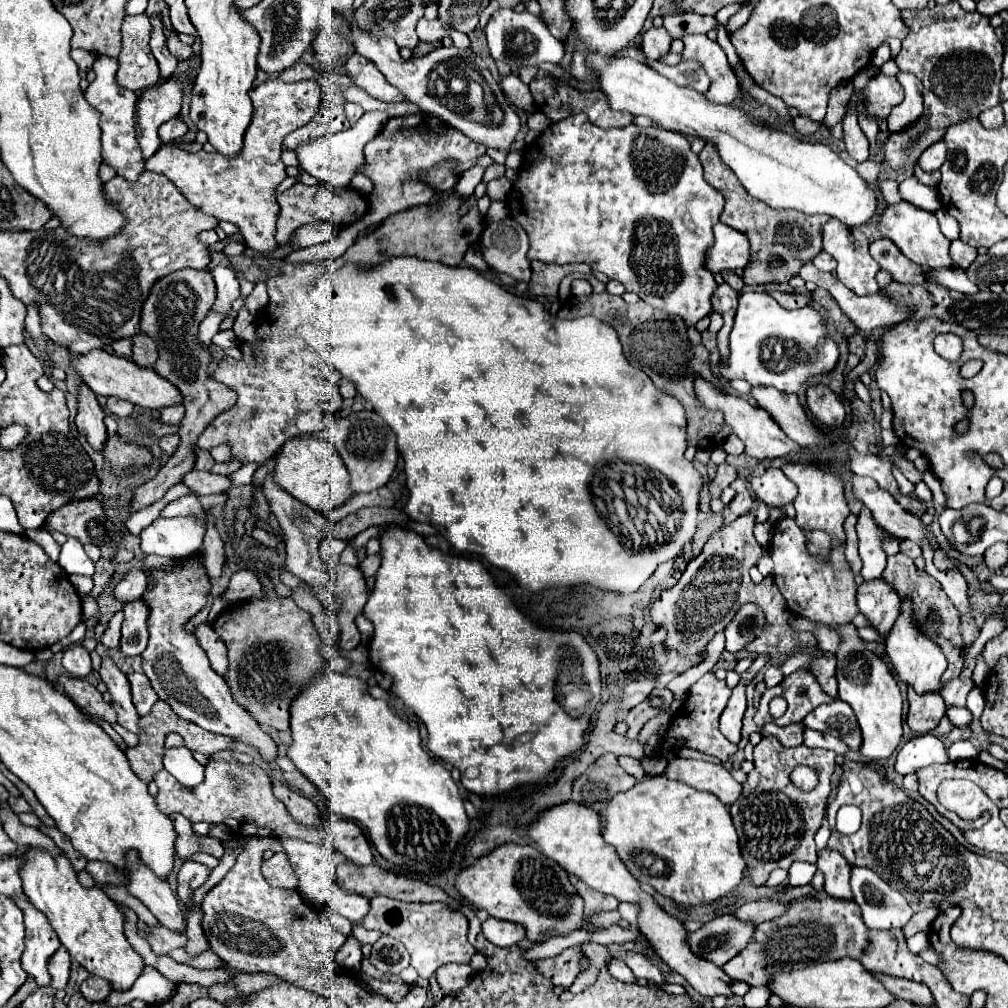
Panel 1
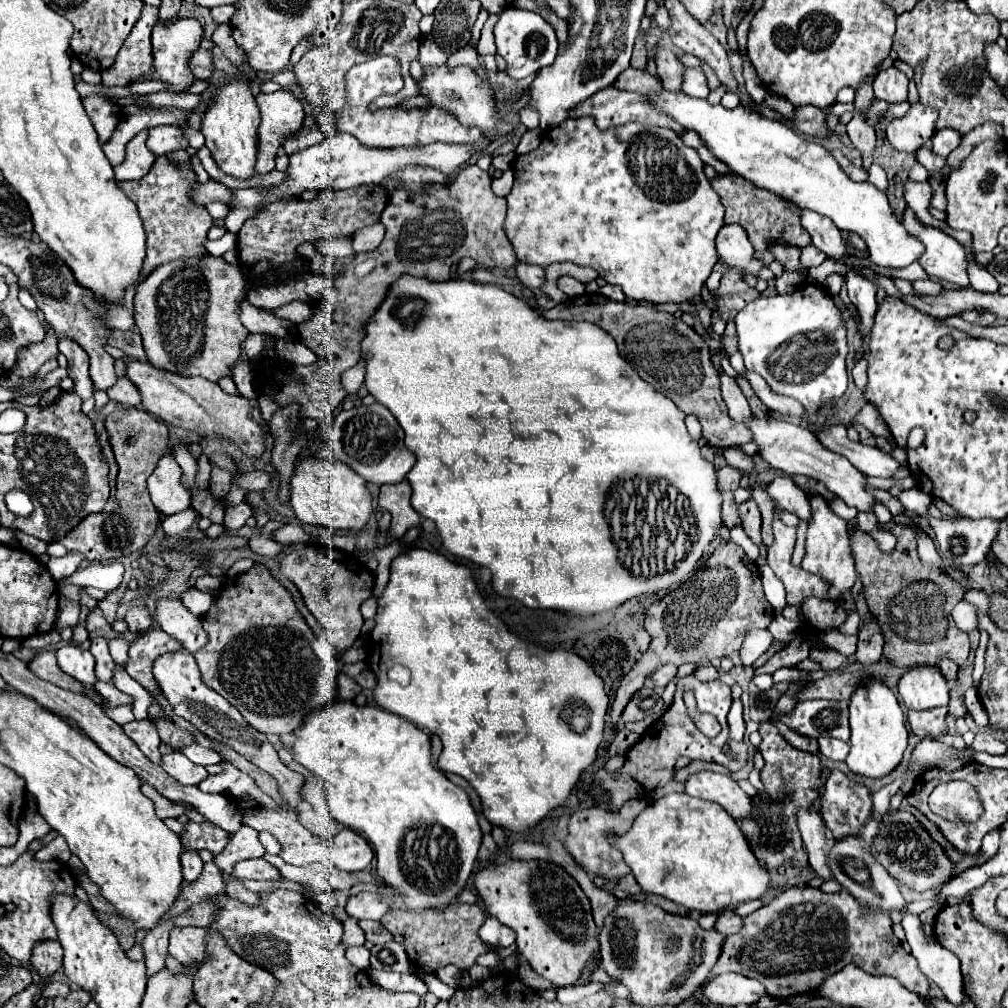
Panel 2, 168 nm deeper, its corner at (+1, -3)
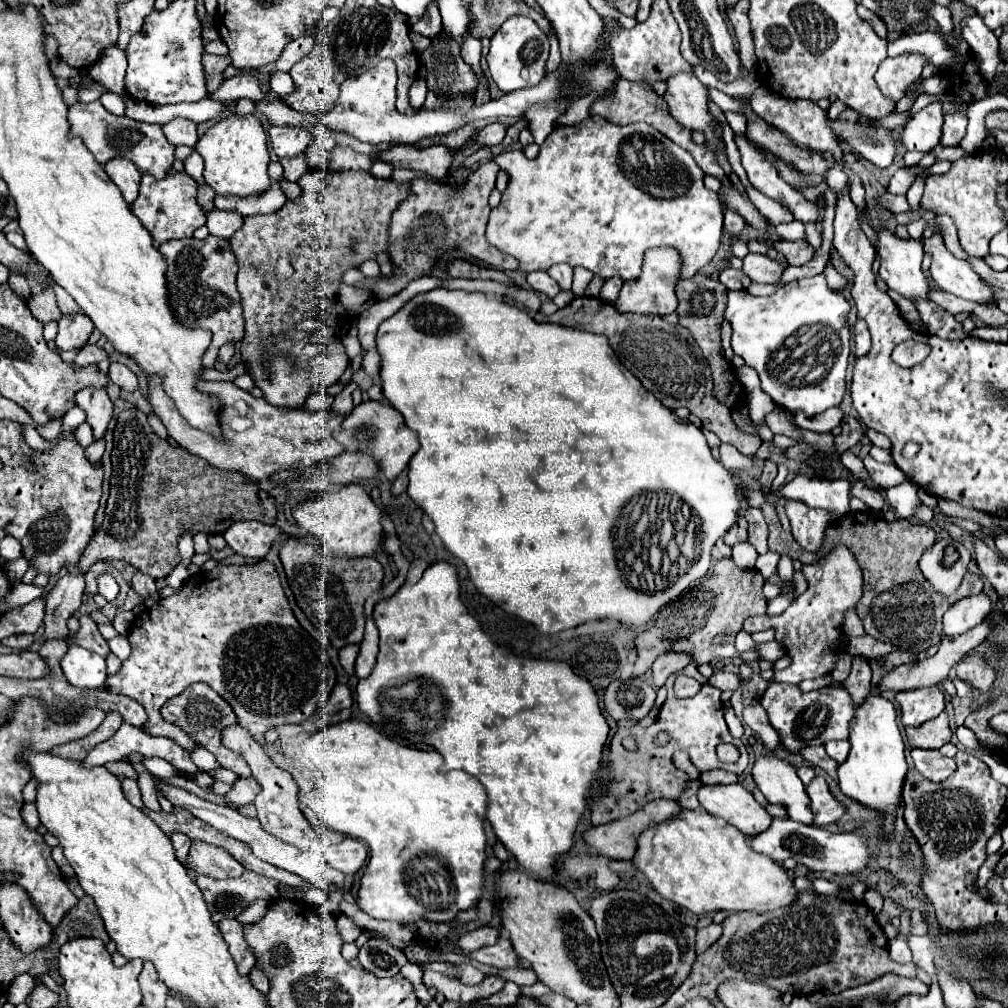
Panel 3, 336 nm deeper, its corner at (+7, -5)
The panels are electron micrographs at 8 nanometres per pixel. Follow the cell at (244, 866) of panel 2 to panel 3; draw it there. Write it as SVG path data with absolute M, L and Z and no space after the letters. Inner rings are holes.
M193 842L189 852L189 868L197 874L211 878L239 878L245 866L231 858L223 848L215 848L205 842Z

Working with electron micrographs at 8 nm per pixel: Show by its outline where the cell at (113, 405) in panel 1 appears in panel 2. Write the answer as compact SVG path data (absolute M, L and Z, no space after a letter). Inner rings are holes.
M121 376L121 378L117 380L117 384L107 390L107 394L109 394L111 400L115 400L115 402L119 402L119 404L123 404L123 406L139 406L139 404L141 404L141 394L139 394L139 390L137 390L137 388L133 386L133 382L129 382L129 378L125 378L125 376Z

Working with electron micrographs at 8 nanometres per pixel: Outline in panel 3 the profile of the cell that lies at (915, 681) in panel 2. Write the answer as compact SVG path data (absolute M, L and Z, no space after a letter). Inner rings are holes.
M939 686L897 692L895 700L901 706L903 726L919 726L919 724L935 718L945 708L943 698L945 696Z

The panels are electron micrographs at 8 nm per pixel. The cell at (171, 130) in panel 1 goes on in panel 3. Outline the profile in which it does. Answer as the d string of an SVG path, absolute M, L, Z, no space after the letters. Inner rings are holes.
M99 100L91 104L71 106L69 124L73 132L83 138L85 146L91 150L91 154L99 164L123 156L133 160L141 168L141 172L149 172L153 176L165 176L175 162L175 146L165 138L161 124L145 124L145 122L127 120L127 116L113 116L101 106Z

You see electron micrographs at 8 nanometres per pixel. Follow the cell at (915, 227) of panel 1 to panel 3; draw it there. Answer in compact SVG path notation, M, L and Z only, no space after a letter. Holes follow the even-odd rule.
M939 232L933 234L931 238L925 238L923 244L925 244L925 252L931 256L929 274L937 284L937 288L977 304L995 302L991 286L979 278L979 274L971 268L969 262L955 258L947 250L943 236Z

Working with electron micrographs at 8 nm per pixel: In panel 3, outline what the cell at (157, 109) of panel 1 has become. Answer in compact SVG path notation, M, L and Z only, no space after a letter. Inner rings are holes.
M113 158L103 168L109 174L109 178L117 184L123 198L127 202L133 202L137 198L137 190L141 182L141 170L127 158Z

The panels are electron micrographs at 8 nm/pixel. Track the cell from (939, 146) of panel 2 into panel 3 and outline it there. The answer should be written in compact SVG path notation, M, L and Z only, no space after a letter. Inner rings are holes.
M947 114L943 122L943 134L941 134L941 146L959 146L961 138L965 136L967 128L967 118L959 114Z

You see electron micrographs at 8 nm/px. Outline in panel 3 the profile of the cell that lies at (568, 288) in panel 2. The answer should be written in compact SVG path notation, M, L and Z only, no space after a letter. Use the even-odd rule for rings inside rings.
M557 264L551 270L547 270L549 276L563 288L569 290L571 288L571 278L573 278L573 268L569 264Z

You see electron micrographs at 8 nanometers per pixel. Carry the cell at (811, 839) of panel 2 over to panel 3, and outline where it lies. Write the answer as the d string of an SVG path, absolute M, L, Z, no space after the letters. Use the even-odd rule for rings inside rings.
M773 754L757 758L753 766L753 780L771 804L779 804L787 810L791 820L813 824L809 796L789 760Z

